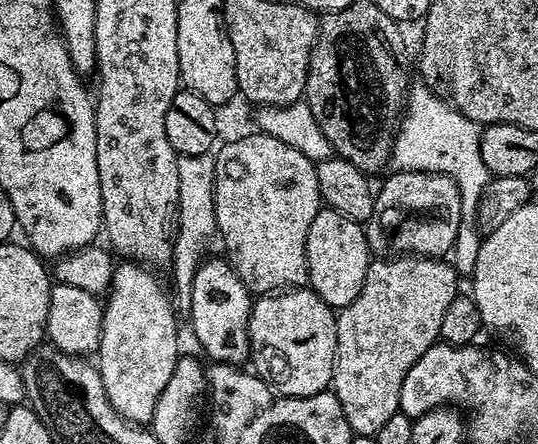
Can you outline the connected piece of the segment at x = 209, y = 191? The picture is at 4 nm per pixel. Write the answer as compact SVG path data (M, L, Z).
M211 154L177 157L177 196L179 197L179 231L175 233L175 248L171 257L169 273L175 281L173 302L180 311L191 308L193 276L197 276L199 263L204 259L199 249L206 238L215 238L215 160Z

